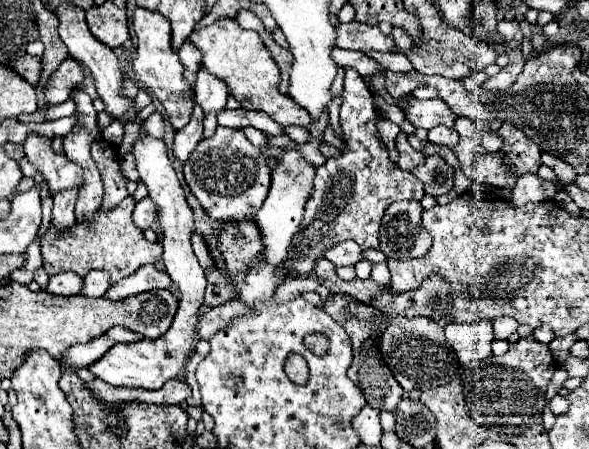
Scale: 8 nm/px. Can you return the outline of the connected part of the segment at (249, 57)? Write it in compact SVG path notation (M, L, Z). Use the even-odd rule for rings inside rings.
M220 19L214 25L192 31L188 39L202 51L204 67L212 71L212 75L220 75L220 79L224 79L224 83L230 89L230 95L234 95L244 109L264 111L282 127L312 125L310 113L304 107L296 105L294 99L290 99L286 93L278 91L280 69L270 59L270 51L266 49L256 31L242 29L234 19Z

